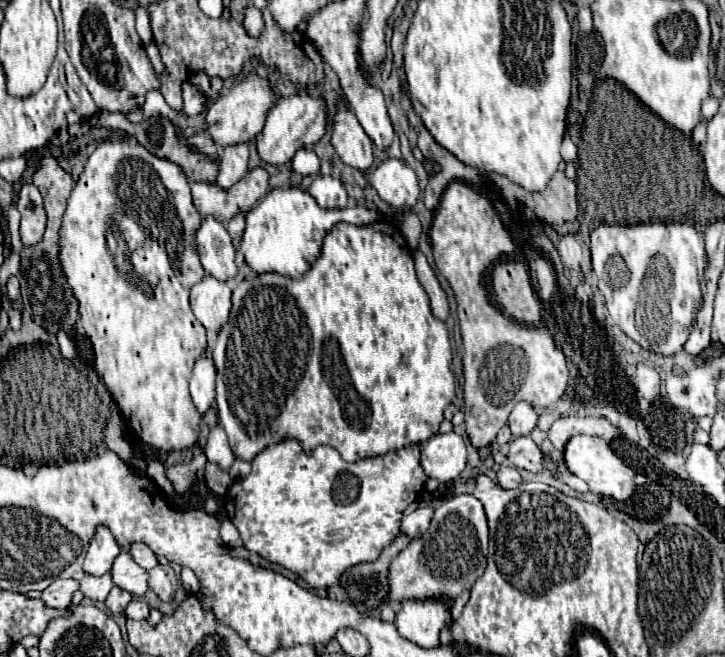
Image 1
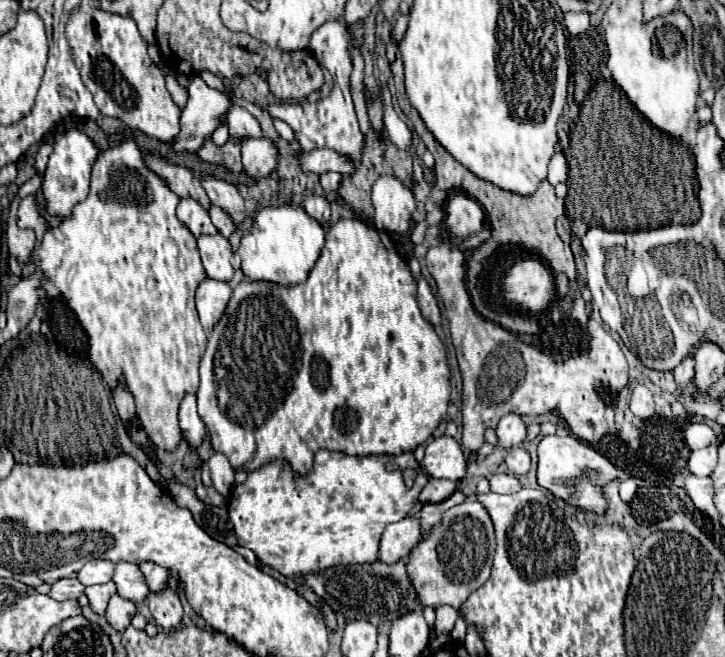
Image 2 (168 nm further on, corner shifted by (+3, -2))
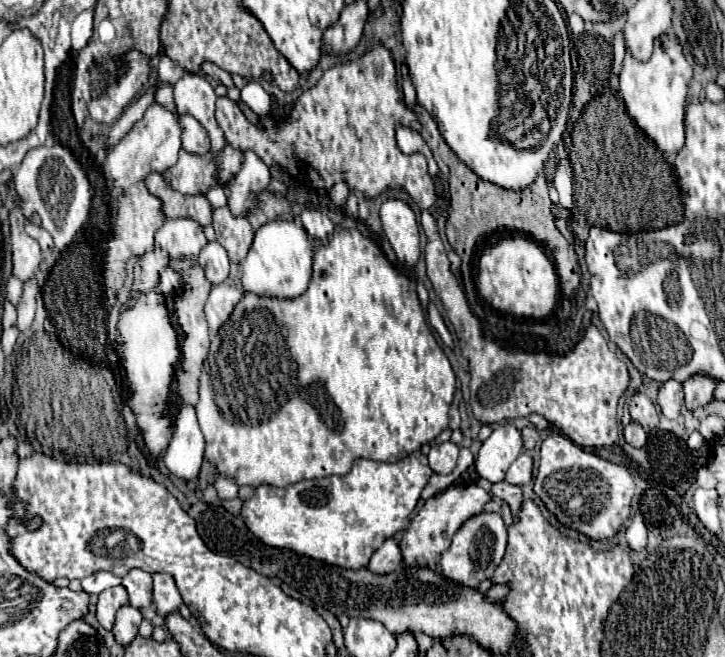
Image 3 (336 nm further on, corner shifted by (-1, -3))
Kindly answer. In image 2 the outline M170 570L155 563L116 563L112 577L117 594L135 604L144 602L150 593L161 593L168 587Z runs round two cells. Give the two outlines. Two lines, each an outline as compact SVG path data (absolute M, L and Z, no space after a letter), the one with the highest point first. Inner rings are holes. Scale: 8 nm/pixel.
M116 563L112 577L117 594L135 604L144 602L150 592L144 575L136 563Z
M150 562L139 564L138 567L144 575L150 593L161 593L168 587L169 569Z

